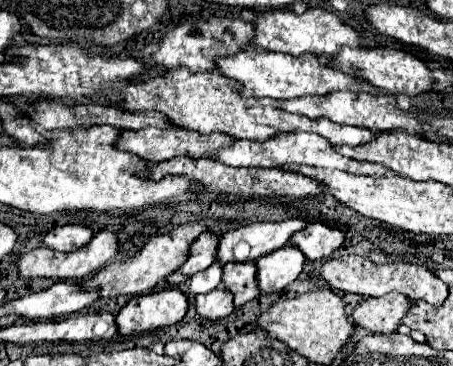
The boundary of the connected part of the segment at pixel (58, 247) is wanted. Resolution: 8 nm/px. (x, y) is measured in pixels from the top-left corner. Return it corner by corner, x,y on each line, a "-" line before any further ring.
63,225
63,227
51,229
45,235
43,243
49,249
69,253
69,251
75,251
75,249
81,249
83,245
87,245
91,241
91,237
93,237
93,231
85,225

